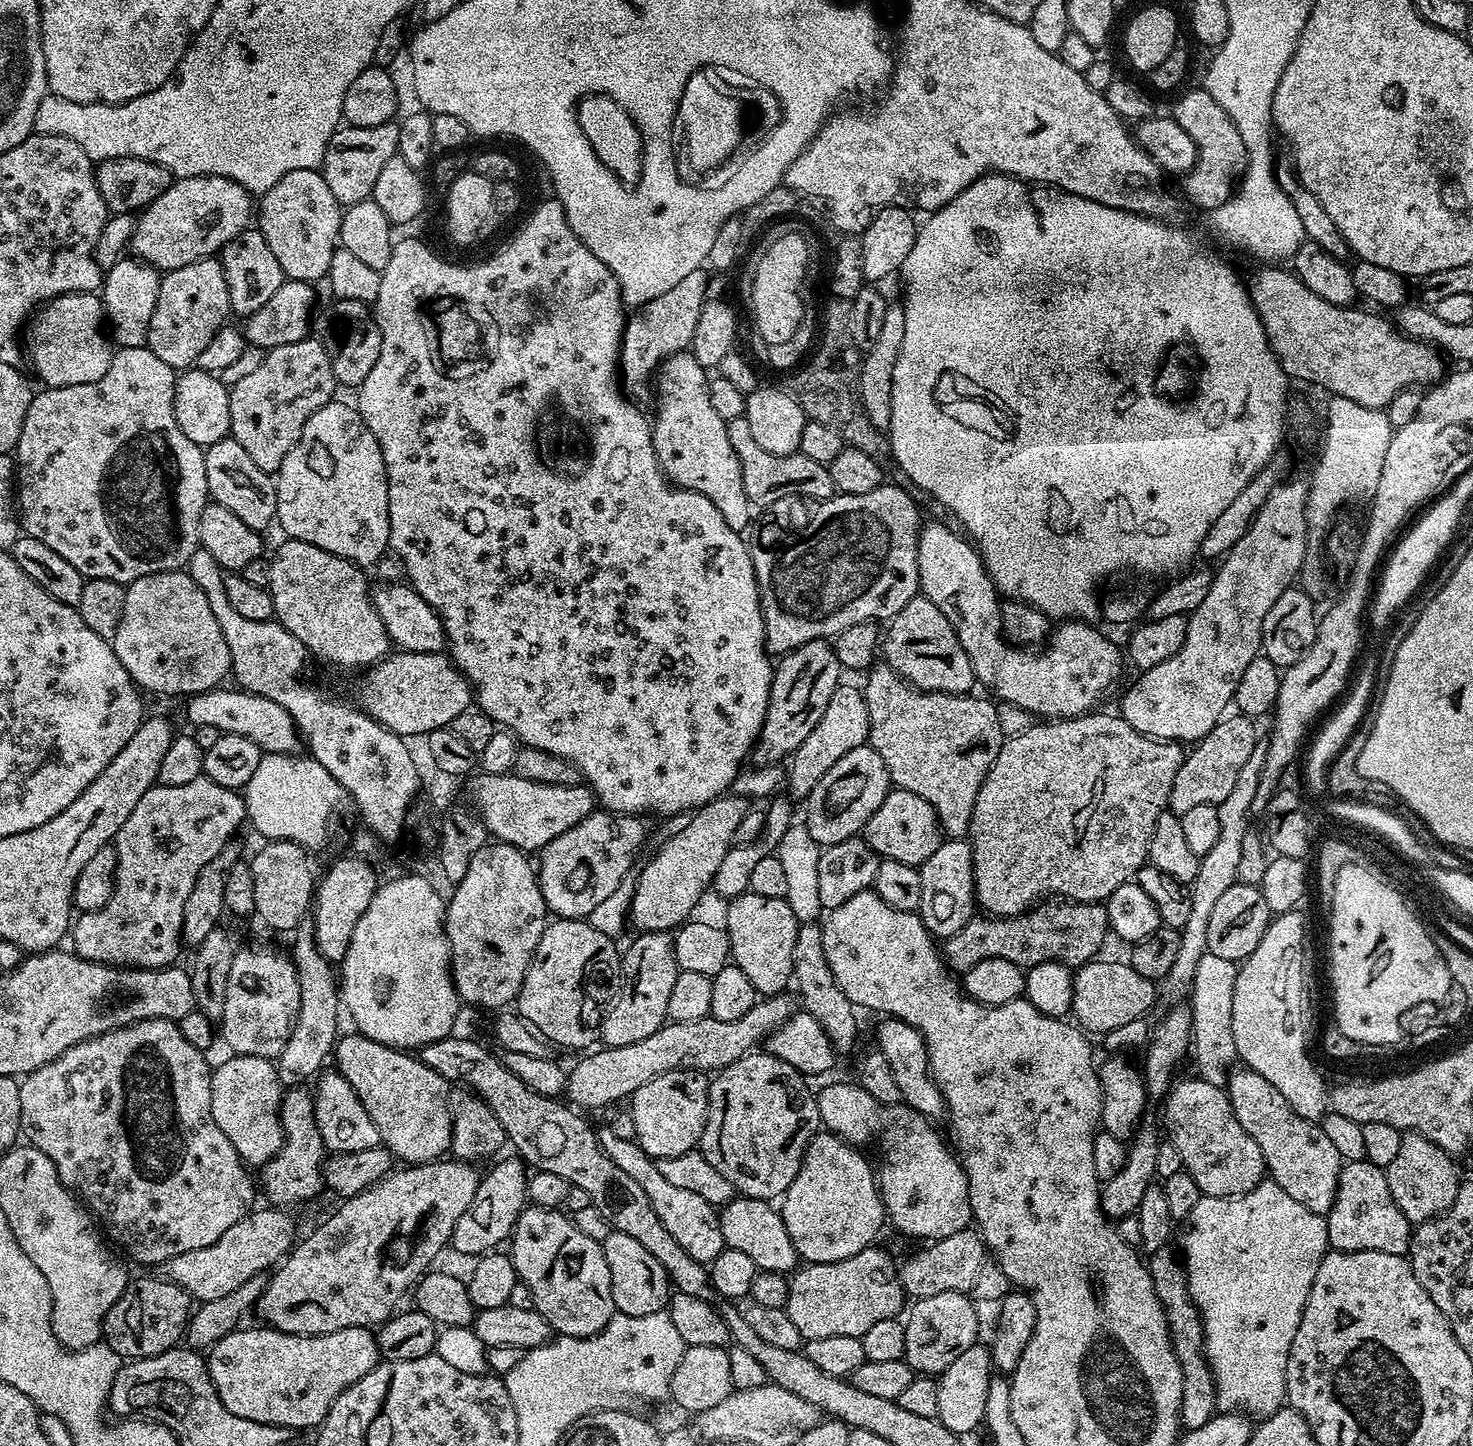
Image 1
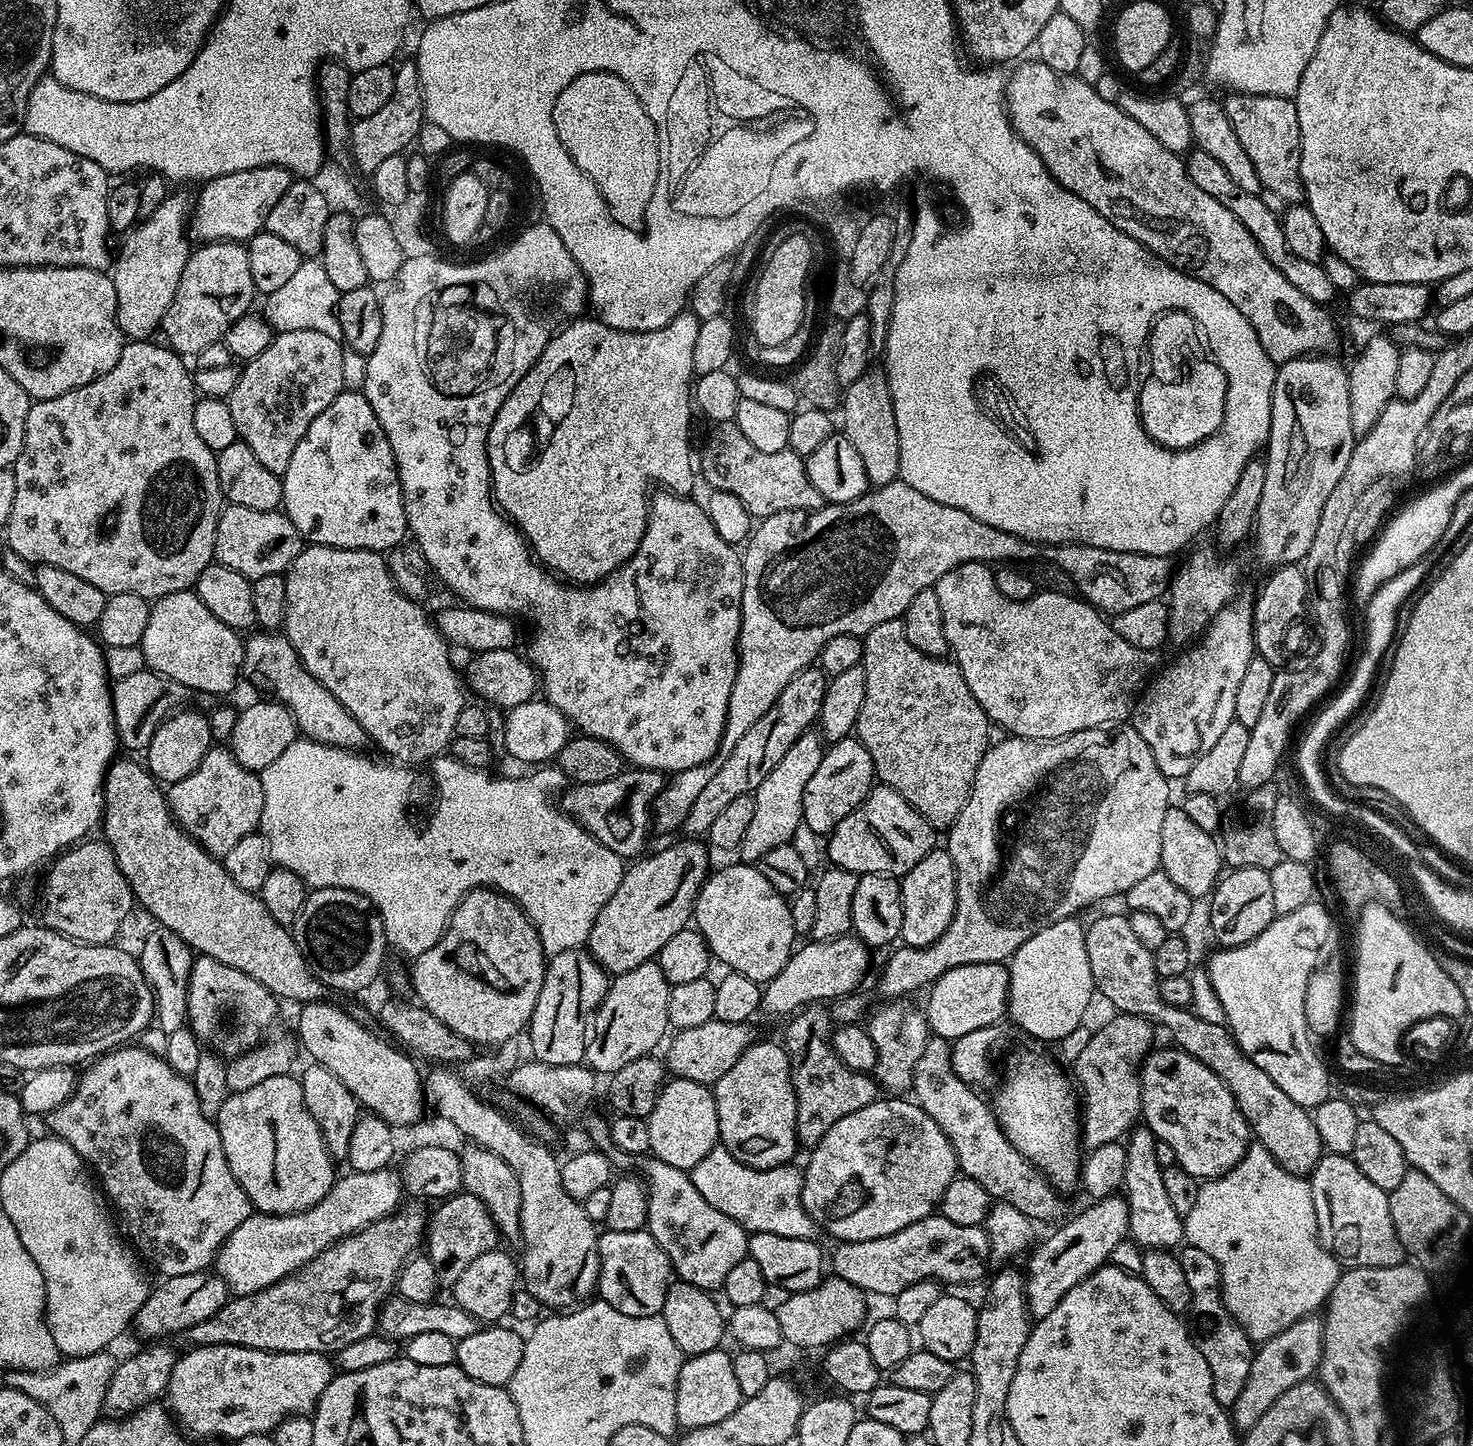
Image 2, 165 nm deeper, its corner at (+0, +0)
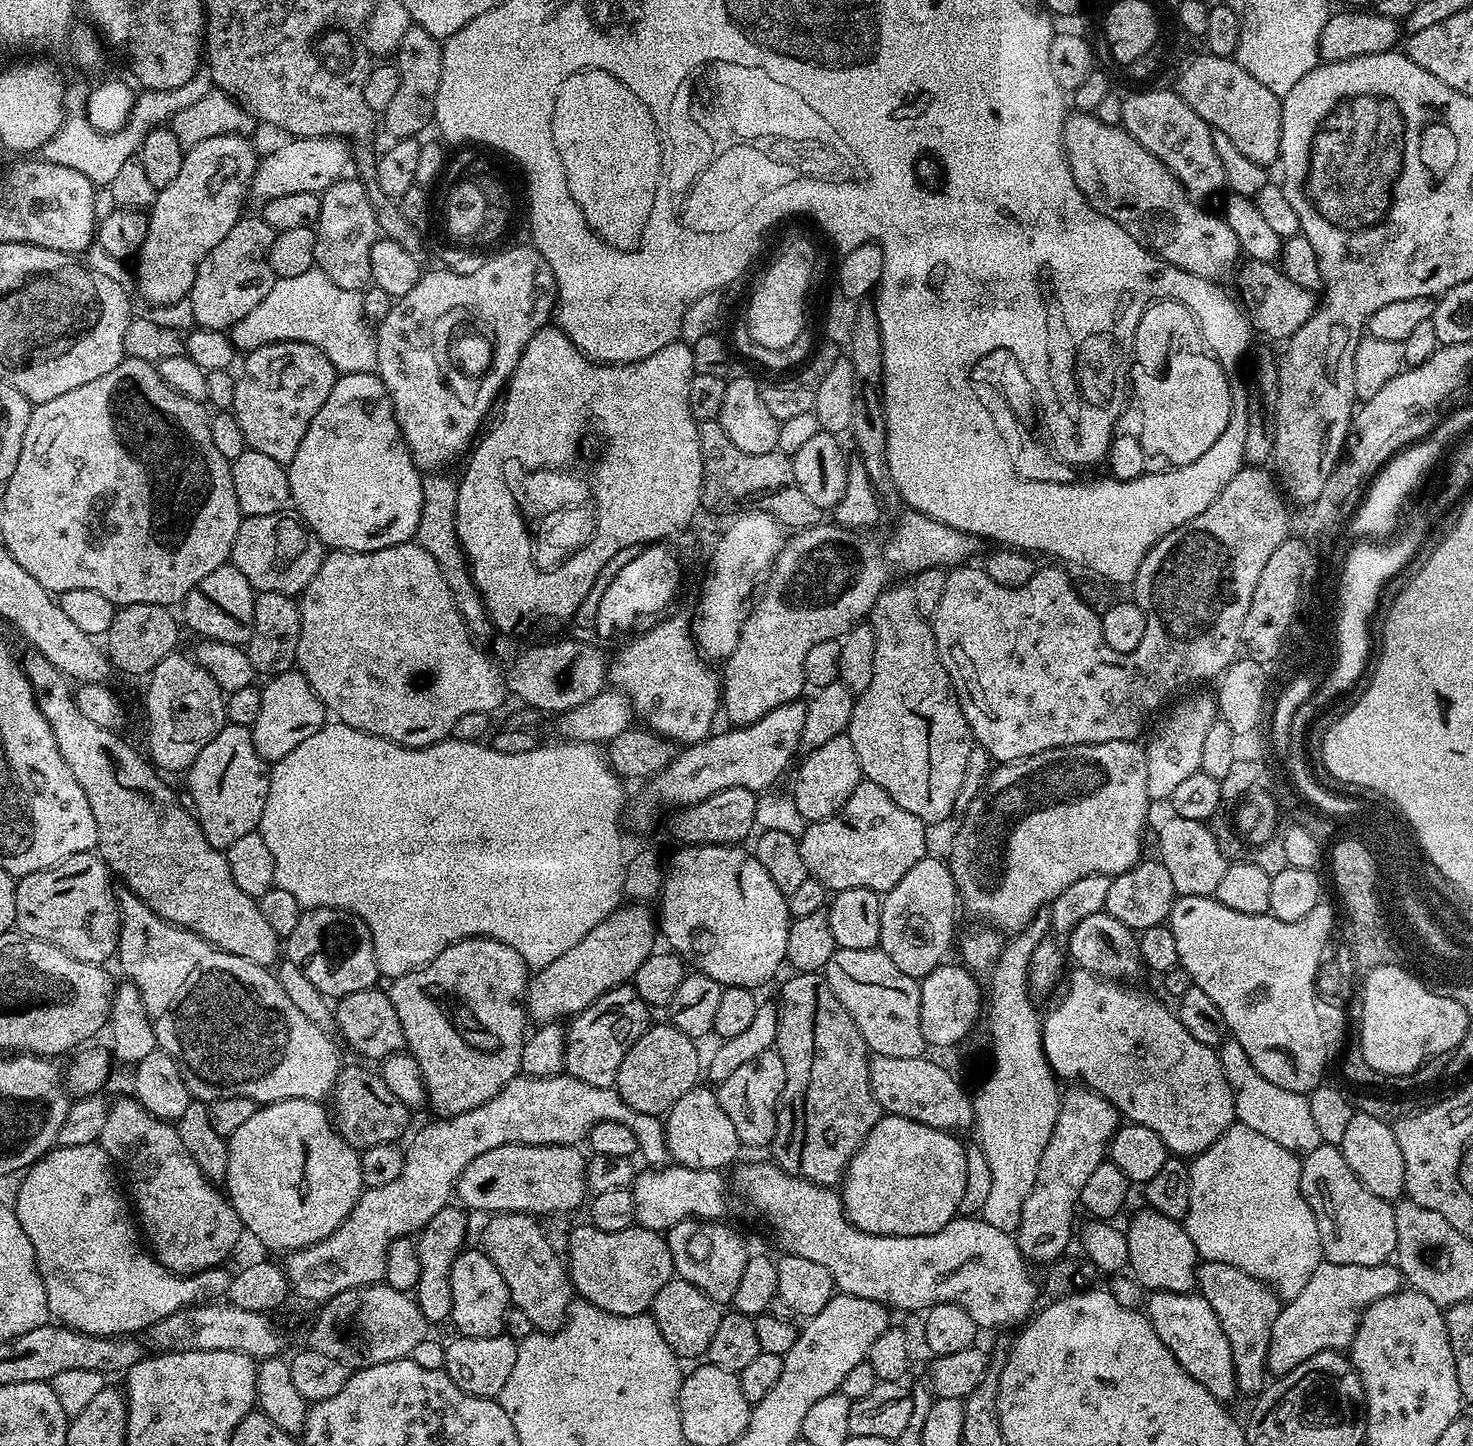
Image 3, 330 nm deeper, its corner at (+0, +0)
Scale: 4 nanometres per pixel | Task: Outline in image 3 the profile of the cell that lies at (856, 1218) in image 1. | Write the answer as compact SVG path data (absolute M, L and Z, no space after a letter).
M881 1115L864 1144L852 1156L842 1181L842 1199L848 1221L871 1236L929 1236L957 1219L966 1185L965 1145L953 1133L901 1116Z

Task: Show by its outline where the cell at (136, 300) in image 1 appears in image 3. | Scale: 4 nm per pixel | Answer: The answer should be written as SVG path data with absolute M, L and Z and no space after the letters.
M244 134L215 136L206 142L191 145L184 153L182 170L174 177L170 186L159 189L155 200L147 213L148 229L146 242L142 242L140 251L134 260L134 284L140 287L140 296L149 300L149 305L176 304L191 293L198 266L205 256L230 234L230 230L242 219L244 195L249 195L252 186L252 175L256 173L258 152L252 149L249 137Z

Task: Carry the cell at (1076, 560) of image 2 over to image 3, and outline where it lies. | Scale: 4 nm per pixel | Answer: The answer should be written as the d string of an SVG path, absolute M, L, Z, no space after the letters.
M908 510L905 513L900 525L889 534L884 548L876 540L867 540L863 531L841 528L835 522L821 522L812 528L793 531L785 539L767 577L768 585L764 593L763 588L759 593L760 601L758 596L745 615L738 646L734 646L734 654L730 654L723 665L724 672L722 668L722 712L728 715L729 725L753 724L758 718L770 714L770 710L799 701L800 691L806 688L804 667L810 646L837 639L861 623L871 613L884 589L889 587L891 576L899 572L915 574L927 568L948 570L963 565L967 556L975 554L977 537L954 530L921 512Z

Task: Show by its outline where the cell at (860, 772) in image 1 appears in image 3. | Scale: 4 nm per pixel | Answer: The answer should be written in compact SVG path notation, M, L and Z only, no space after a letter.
M845 734L830 738L830 742L822 742L822 746L811 749L805 756L808 757L804 761L799 761L800 769L796 772L790 795L805 822L825 820L838 812L860 785L862 773L858 766L858 754L854 754L854 746Z

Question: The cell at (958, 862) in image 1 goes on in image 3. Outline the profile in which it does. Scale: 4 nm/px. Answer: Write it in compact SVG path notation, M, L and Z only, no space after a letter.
M935 854L923 856L910 866L910 870L906 870L898 886L883 893L880 901L880 951L886 953L902 974L917 978L928 976L939 964L945 963L947 956L944 955L951 944L953 947L957 935L956 908L958 912L956 883L947 863Z

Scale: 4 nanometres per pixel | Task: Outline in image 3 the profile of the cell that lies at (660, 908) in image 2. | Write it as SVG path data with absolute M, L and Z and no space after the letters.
M628 902L610 913L578 946L566 950L562 958L554 958L550 966L539 969L528 981L528 991L526 993L526 1016L529 1021L533 1020L533 1025L551 1024L553 1022L563 1021L565 1018L571 1018L576 1013L586 1010L602 994L606 994L611 988L617 988L620 984L626 984L636 975L638 966L646 962L646 958L652 955L657 947L658 941L658 920L654 915L653 909L645 906L643 903Z

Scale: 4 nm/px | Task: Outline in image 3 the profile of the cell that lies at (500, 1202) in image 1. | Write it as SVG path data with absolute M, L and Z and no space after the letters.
M449 1206L438 1210L430 1222L418 1233L418 1262L420 1273L414 1289L414 1299L429 1325L436 1326L447 1321L452 1314L452 1295L450 1294L450 1270L460 1253L465 1251L464 1239L468 1236L469 1213L460 1206Z

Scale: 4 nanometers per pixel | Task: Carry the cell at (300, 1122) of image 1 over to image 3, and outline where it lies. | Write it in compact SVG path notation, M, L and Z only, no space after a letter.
M341 1067L340 1077L330 1093L330 1119L333 1128L351 1148L363 1150L370 1146L403 1141L408 1128L410 1109L391 1092L379 1071L368 1068Z

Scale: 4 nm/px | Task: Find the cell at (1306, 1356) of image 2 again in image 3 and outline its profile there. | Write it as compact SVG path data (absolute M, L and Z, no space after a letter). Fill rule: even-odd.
M1322 1262L1298 1298L1281 1307L1270 1330L1267 1371L1279 1378L1290 1374L1294 1366L1302 1366L1306 1358L1319 1352L1339 1352L1352 1343L1361 1314L1374 1302L1401 1291L1402 1277L1395 1263L1378 1266L1346 1266ZM1273 1372L1273 1373L1272 1373Z

